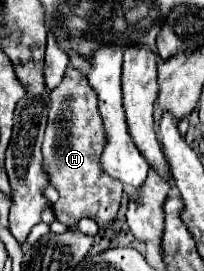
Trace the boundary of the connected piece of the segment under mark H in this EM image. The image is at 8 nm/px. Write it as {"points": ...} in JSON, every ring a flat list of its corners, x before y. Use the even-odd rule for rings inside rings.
{"points":[[67,68,61,84,49,92,51,108,43,140,43,172,49,176,49,184,59,192,59,200,53,204,55,218,73,228,85,216,97,220,99,226,107,226,119,210,123,186,119,180,107,176,99,168,99,156,105,144,103,120,97,108,97,96,89,86,87,78,75,70]]}

